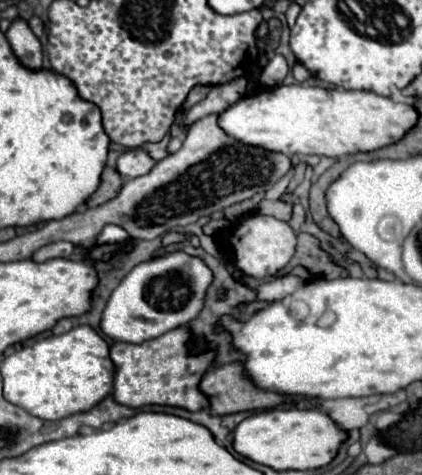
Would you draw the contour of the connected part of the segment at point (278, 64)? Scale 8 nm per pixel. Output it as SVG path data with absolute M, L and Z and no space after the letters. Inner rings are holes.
M275 55L275 57L265 65L259 81L261 81L265 87L273 89L273 87L277 87L277 85L283 83L283 79L285 79L287 73L289 73L289 65L287 65L285 57L283 57L283 55Z

